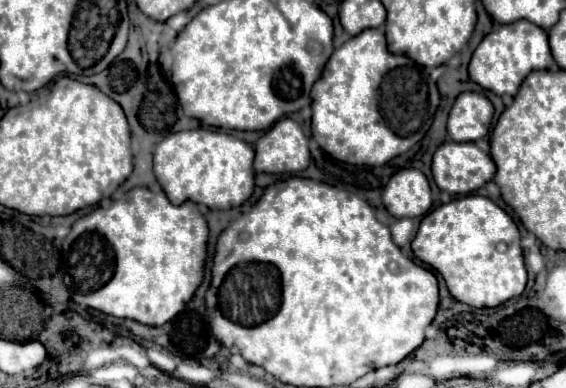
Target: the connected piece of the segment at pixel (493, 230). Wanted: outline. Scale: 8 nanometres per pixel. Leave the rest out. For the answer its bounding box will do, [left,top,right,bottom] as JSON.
[412,194,526,308]

